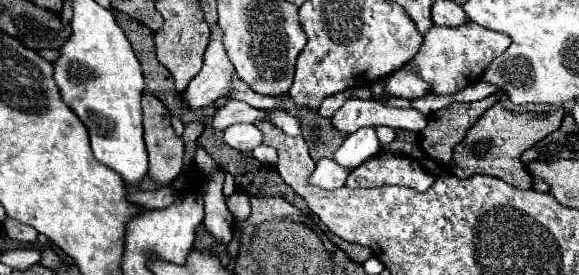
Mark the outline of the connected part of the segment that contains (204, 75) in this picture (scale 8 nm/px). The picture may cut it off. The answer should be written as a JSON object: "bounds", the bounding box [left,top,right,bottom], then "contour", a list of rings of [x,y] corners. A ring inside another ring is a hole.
{"bounds":[184,25,234,107],"contour":[[[214,25],[210,29],[210,41],[204,53],[204,67],[202,71],[188,83],[184,91],[184,101],[192,107],[206,107],[220,97],[226,97],[230,89],[230,81],[234,77],[234,65],[226,55],[222,29]]]}

